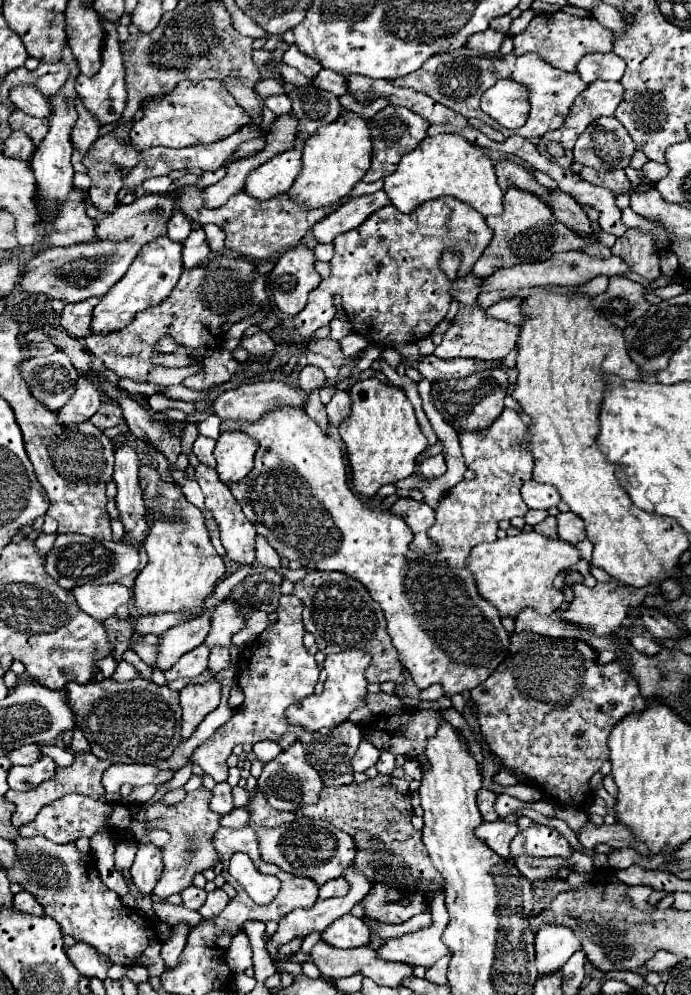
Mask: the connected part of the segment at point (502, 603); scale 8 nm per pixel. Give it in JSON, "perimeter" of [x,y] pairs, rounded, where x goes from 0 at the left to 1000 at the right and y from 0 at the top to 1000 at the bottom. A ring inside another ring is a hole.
{"perimeter":[[[770,532],[755,534],[747,540],[689,548],[677,560],[677,572],[686,576],[695,598],[706,602],[726,620],[747,620],[747,616],[758,610],[773,610],[779,616],[796,618],[816,604],[816,596],[802,590],[802,580],[836,564],[839,554],[822,548],[822,544],[790,540]]]}

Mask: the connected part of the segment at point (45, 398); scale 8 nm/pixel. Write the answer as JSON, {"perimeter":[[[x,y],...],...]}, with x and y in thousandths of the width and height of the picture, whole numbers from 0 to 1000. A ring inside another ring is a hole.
{"perimeter":[[[90,353],[72,359],[38,361],[32,365],[32,377],[46,397],[75,413],[84,413],[98,403],[113,383],[113,373]]]}

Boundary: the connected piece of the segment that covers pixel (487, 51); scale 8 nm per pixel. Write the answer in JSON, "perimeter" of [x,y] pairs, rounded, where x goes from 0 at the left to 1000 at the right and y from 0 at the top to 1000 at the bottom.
{"perimeter":[[[703,29],[703,31],[686,33],[674,45],[686,49],[692,55],[715,55],[721,52],[729,38],[729,34],[713,29]]]}

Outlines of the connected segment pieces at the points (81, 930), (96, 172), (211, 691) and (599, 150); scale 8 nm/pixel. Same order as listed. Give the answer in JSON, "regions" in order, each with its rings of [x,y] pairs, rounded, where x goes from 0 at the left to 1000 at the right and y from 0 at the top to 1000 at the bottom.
{"regions":[[[[26,841],[20,849],[29,857],[29,865],[17,875],[12,875],[12,883],[49,897],[64,910],[64,918],[84,926],[93,940],[133,950],[162,968],[208,970],[217,976],[217,982],[232,982],[237,978],[237,966],[232,962],[234,946],[223,926],[205,922],[197,914],[179,912],[174,902],[153,893],[130,859],[119,859],[107,847],[81,849],[67,841]]],[[[153,134],[148,136],[122,156],[122,166],[127,168],[127,176],[133,180],[130,192],[127,192],[127,200],[133,202],[133,206],[148,212],[148,214],[162,214],[162,210],[168,210],[171,200],[168,194],[179,188],[179,176],[197,168],[197,164],[203,162],[203,152],[188,144],[188,142],[177,142],[171,140],[165,134]]],[[[307,682],[295,688],[269,688],[260,694],[260,709],[263,709],[263,743],[272,743],[289,725],[315,711],[318,707],[318,692],[321,688],[315,682]]],[[[868,118],[851,126],[831,146],[831,160],[865,172],[909,168],[915,154],[918,142],[889,118]]]]}

